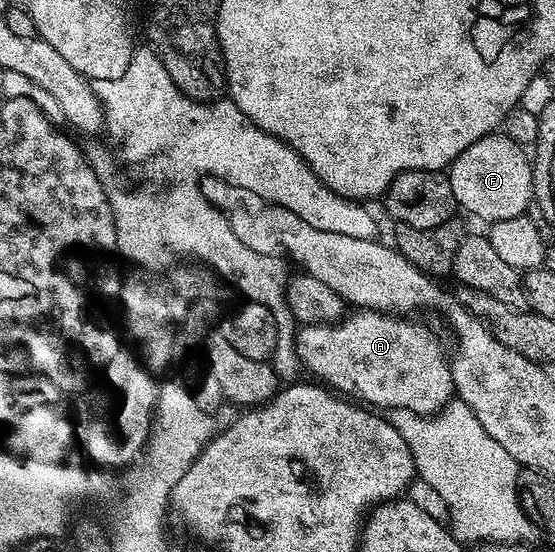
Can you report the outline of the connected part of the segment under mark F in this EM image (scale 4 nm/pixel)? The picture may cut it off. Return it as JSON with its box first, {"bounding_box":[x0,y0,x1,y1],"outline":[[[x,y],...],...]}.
{"bounding_box":[448,132,534,224],"outline":[[[495,132],[476,140],[472,148],[464,148],[458,159],[448,167],[448,177],[452,184],[452,196],[456,196],[459,207],[478,218],[483,218],[486,224],[500,220],[512,220],[523,217],[526,210],[532,206],[534,198],[534,167],[531,155],[526,154],[527,147],[521,142],[512,140],[504,132]]]}

